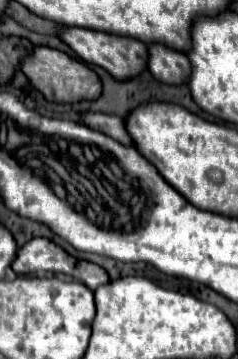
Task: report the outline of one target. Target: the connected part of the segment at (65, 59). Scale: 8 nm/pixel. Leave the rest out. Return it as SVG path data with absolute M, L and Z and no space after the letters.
M33 46L31 54L23 58L21 70L31 80L31 84L39 92L43 92L47 100L55 100L55 102L71 102L71 100L85 100L85 98L93 100L101 94L99 76L89 66L85 66L83 62L77 62L65 52L59 52L47 46Z

